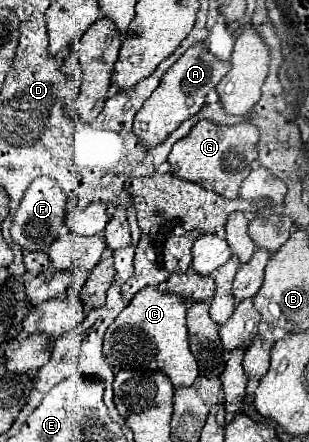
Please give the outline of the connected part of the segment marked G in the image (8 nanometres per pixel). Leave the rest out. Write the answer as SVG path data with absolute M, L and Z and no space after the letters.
M200 120L188 132L188 136L184 136L172 146L172 152L168 154L168 162L174 168L172 174L202 184L204 188L214 190L224 198L232 200L238 196L242 180L250 174L252 162L258 158L258 138L260 132L250 122L224 126L212 120Z

